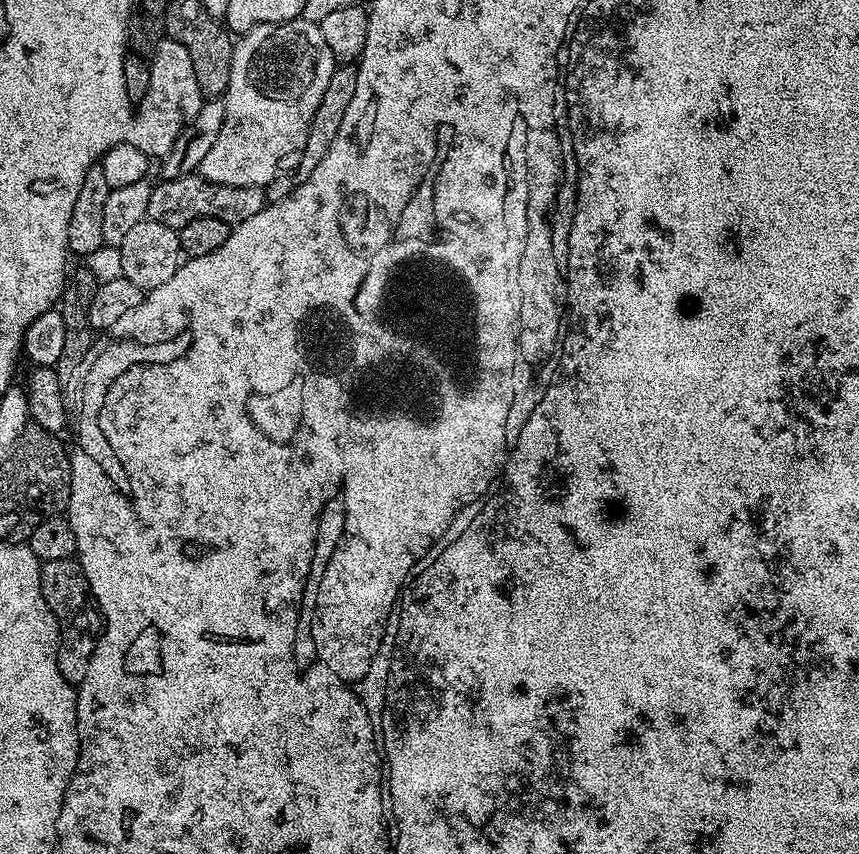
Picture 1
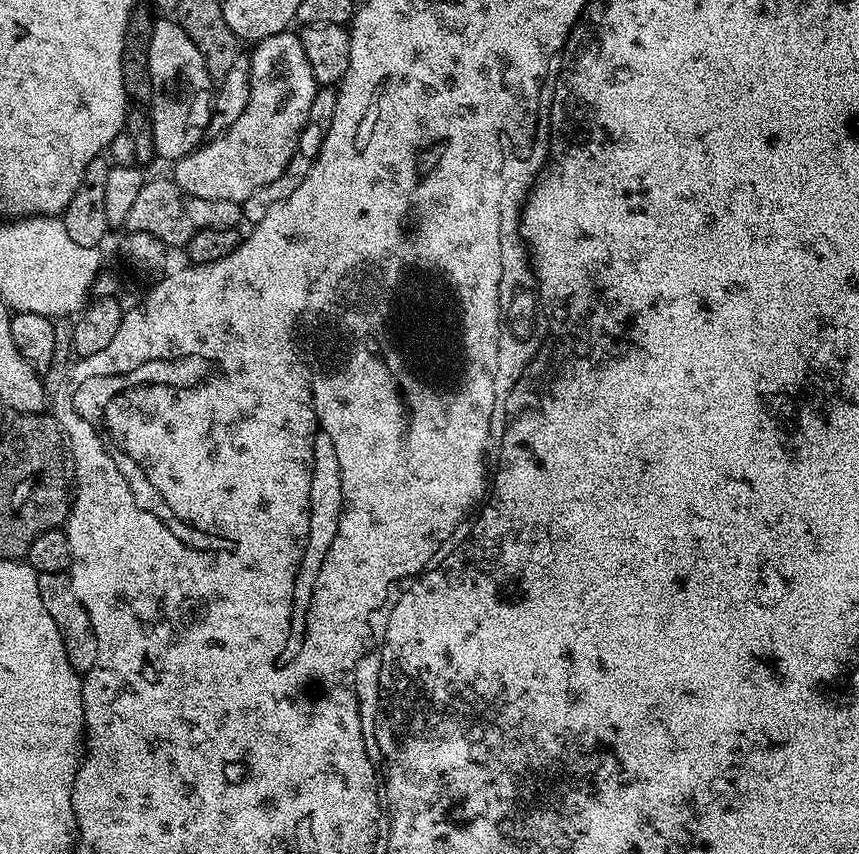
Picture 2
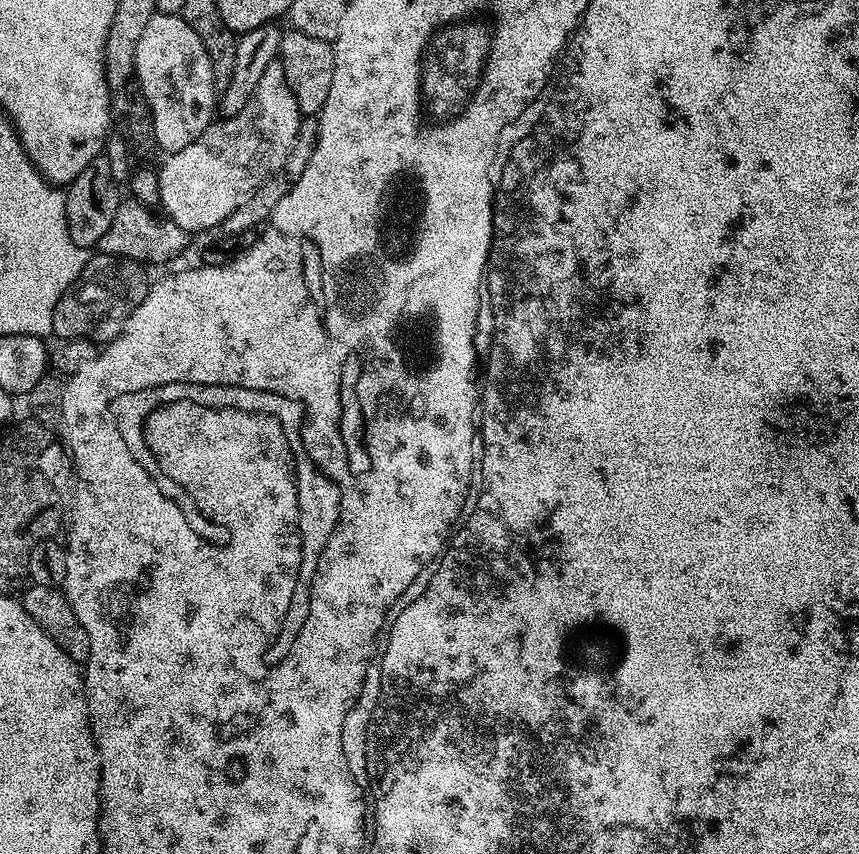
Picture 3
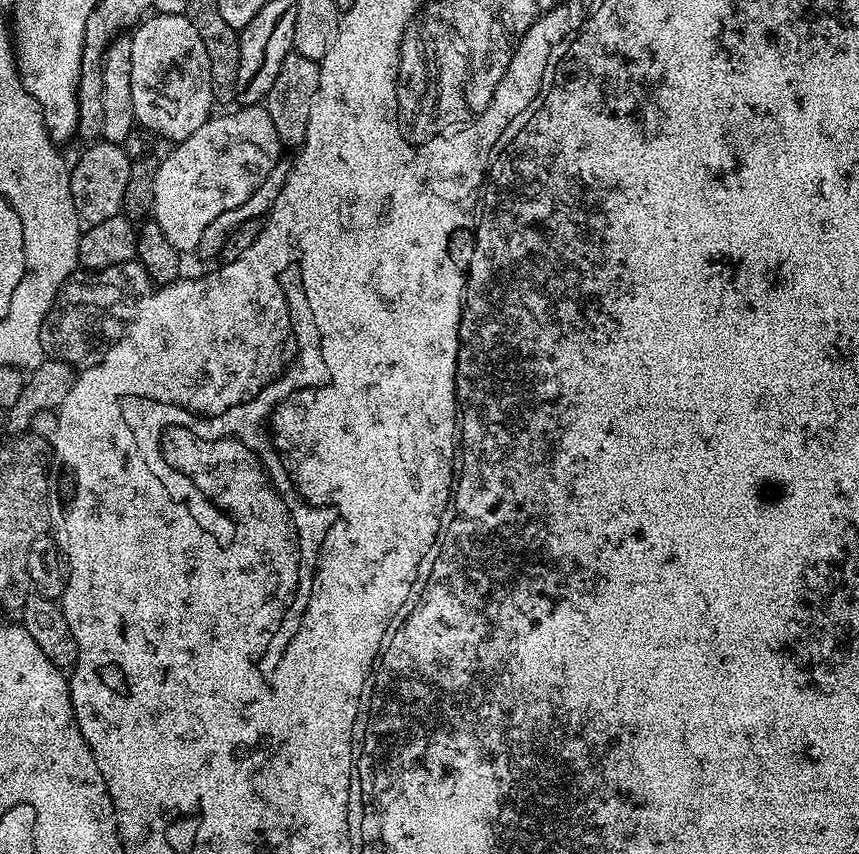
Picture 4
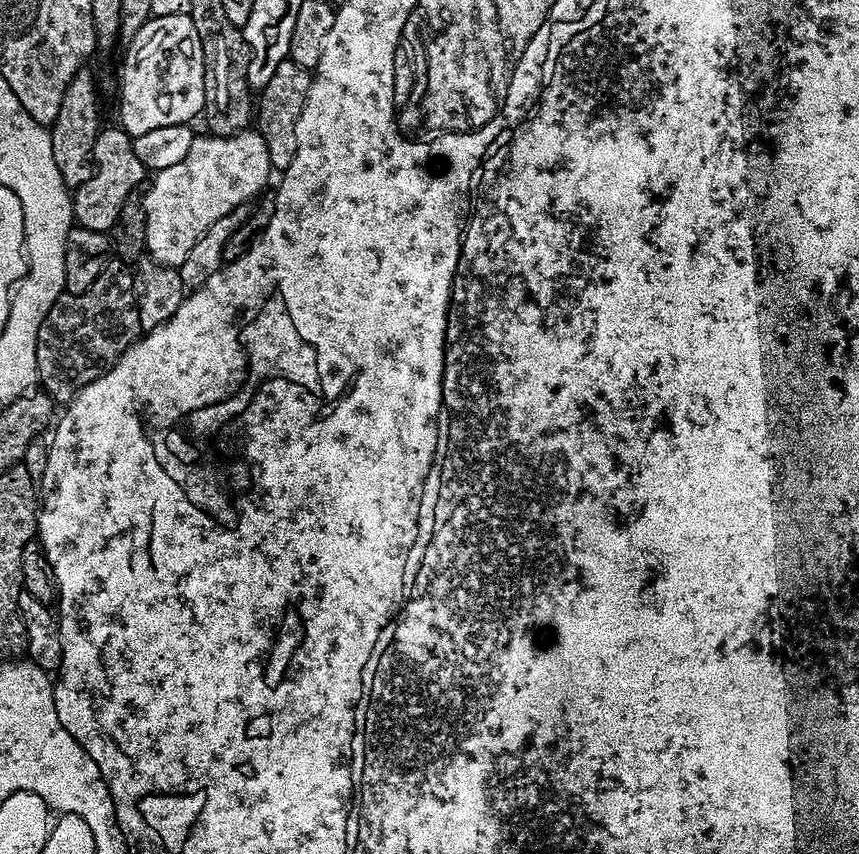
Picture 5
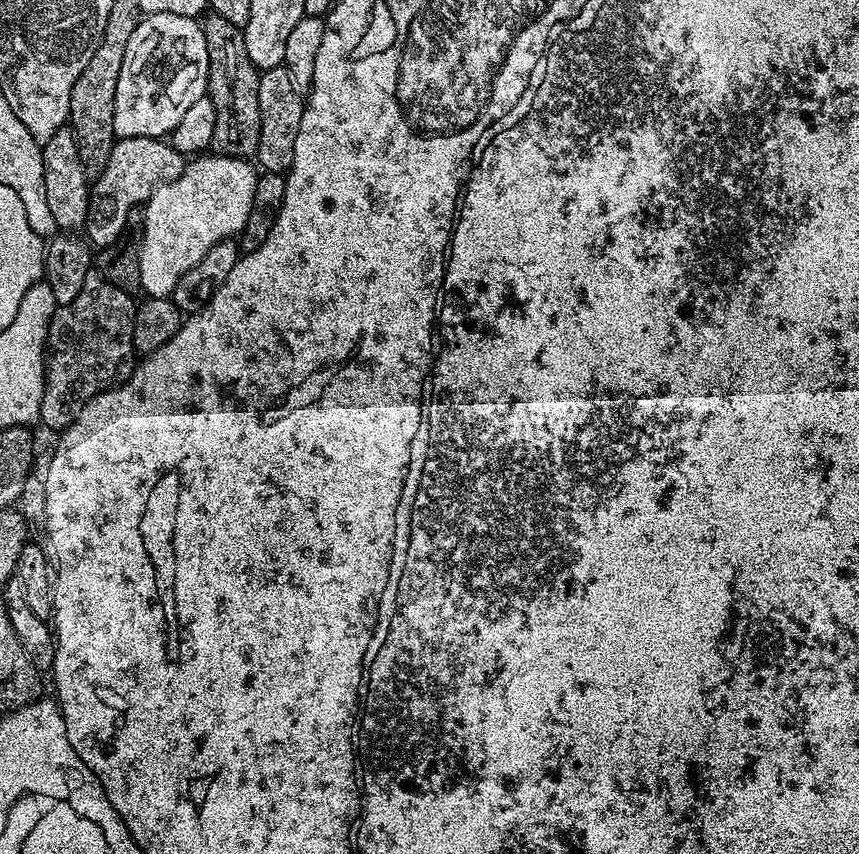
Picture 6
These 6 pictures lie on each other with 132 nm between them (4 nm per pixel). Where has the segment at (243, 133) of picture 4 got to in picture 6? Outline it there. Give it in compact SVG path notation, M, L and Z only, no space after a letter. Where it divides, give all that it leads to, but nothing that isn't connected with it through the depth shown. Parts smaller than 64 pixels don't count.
M200 154L185 163L182 174L178 178L168 180L152 191L148 203L143 205L144 236L139 237L140 250L140 288L145 297L171 297L174 286L178 286L178 278L186 274L202 258L206 258L206 250L210 246L221 244L223 240L235 237L243 232L246 218L250 218L250 206L254 202L254 186L258 168L251 159L242 156L218 156Z

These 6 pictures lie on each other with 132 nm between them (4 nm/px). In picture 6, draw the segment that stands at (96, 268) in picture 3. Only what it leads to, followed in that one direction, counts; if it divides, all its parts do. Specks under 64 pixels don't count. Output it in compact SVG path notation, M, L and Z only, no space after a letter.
M90 274L86 278L86 282L82 282L82 294L78 294L78 298L74 298L74 302L69 304L61 304L57 307L56 313L52 315L52 319L48 322L48 342L46 345L46 355L44 357L44 393L42 394L42 402L40 403L40 418L39 423L45 424L48 428L56 428L55 430L63 430L68 428L73 422L74 418L80 413L80 408L90 398L97 396L99 392L107 392L121 384L125 380L132 377L132 369L138 363L138 353L134 346L134 322L136 321L136 309L138 307L137 301L132 301L133 297L129 293L124 292L118 286L114 286L103 276L99 274Z

